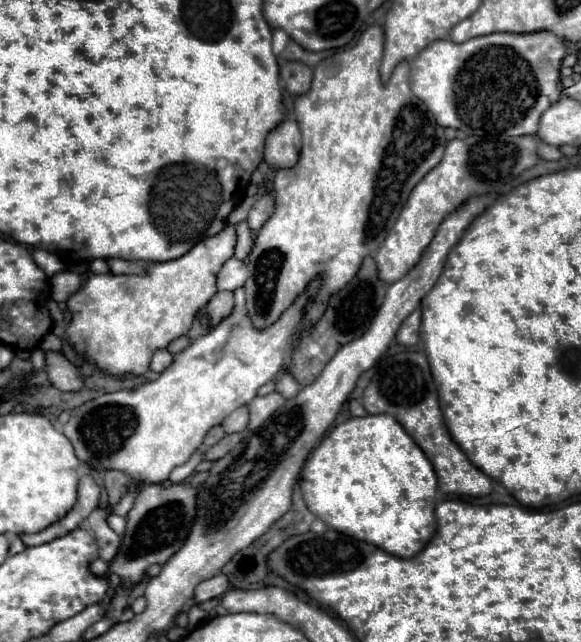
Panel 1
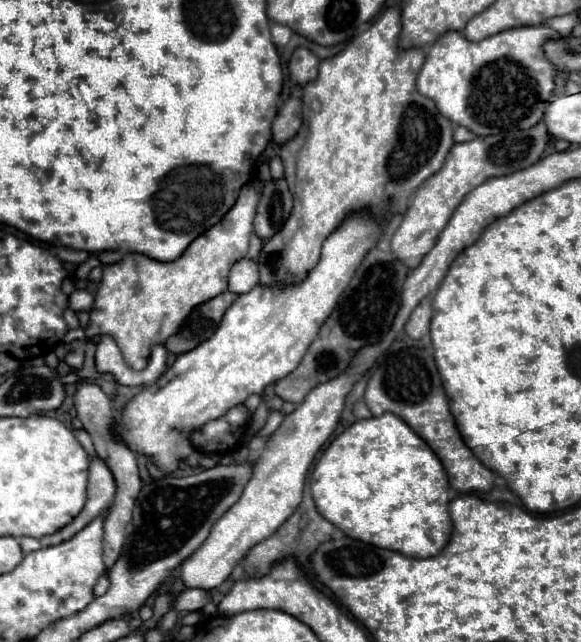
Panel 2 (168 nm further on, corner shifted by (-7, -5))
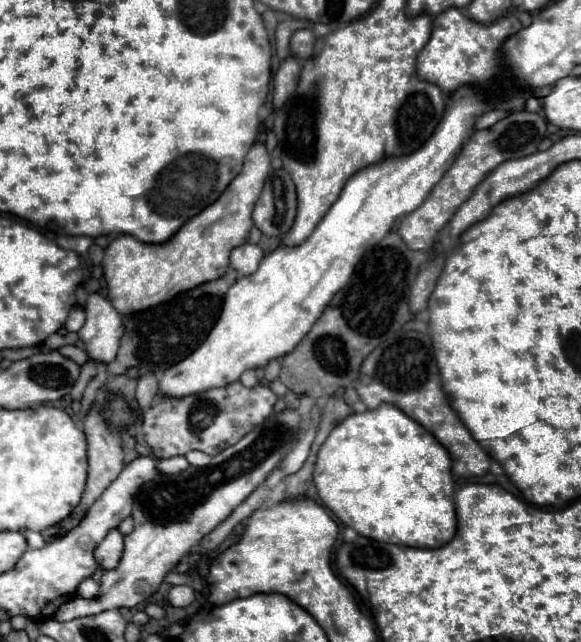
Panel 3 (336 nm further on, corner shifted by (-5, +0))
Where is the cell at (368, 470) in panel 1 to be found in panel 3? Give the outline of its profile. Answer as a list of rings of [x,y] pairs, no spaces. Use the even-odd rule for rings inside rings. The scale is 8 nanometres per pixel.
[[[381,403],[373,411],[349,415],[329,433],[319,449],[313,481],[325,507],[359,535],[381,543],[433,549],[449,543],[457,529],[451,463],[449,451],[431,431],[407,417],[399,407]]]

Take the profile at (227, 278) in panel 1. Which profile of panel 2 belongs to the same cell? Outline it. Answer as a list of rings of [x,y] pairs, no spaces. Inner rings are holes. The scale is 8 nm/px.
[[[239,260],[229,272],[229,290],[235,294],[245,294],[259,282],[259,268],[253,260]]]

